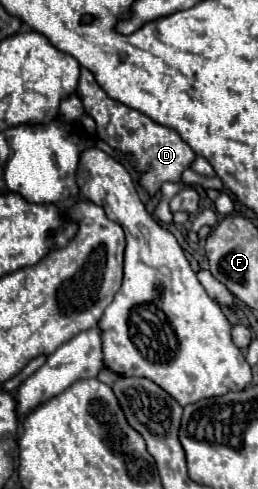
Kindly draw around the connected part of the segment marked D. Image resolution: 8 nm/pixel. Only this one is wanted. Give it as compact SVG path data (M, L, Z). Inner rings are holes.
M82 68L82 76L80 76L80 84L76 90L78 98L84 104L84 112L90 114L96 124L98 124L98 136L116 150L122 150L122 154L128 158L128 162L142 170L142 186L148 190L148 194L158 192L160 184L164 184L166 180L180 180L182 170L190 168L196 154L192 152L192 148L180 138L180 134L172 128L166 128L158 122L154 122L152 118L148 118L146 114L132 110L128 106L124 106L122 102L110 98L100 84L96 82L94 74L88 68Z

